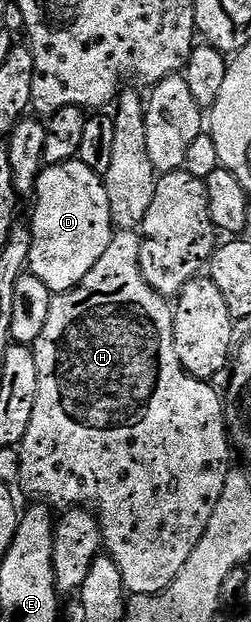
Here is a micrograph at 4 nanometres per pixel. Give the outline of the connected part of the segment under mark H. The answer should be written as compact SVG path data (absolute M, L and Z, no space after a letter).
M120 230L112 233L109 248L105 248L101 260L97 260L97 264L89 268L89 276L85 276L81 284L77 284L66 294L57 294L52 297L45 328L41 328L41 336L37 336L33 344L37 360L37 404L33 404L33 420L29 420L29 432L25 432L25 440L17 447L21 460L18 489L23 489L31 500L38 500L59 512L72 508L90 507L97 515L99 526L103 529L103 545L106 553L121 570L124 588L131 596L161 594L171 588L181 568L185 568L189 556L193 556L193 548L197 548L217 508L217 500L221 500L225 480L233 466L231 463L233 447L227 433L227 412L224 399L220 391L218 394L211 387L214 385L210 381L191 377L186 368L177 360L177 348L173 336L175 311L172 303L155 291L145 280L139 263L140 256L141 238L136 231Z

